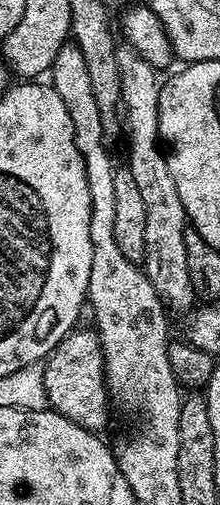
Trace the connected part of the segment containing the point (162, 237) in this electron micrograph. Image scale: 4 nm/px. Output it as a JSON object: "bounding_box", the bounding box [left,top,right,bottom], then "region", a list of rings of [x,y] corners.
{"bounding_box":[115,45,196,312],"region":[[[119,45],[115,48],[115,60],[119,76],[123,82],[122,114],[125,116],[125,140],[127,139],[127,163],[125,169],[133,173],[133,181],[145,204],[145,257],[142,268],[147,272],[153,289],[157,289],[159,298],[172,312],[183,311],[196,306],[193,281],[189,281],[189,264],[185,257],[185,233],[189,229],[189,220],[185,213],[185,205],[181,205],[181,196],[177,193],[177,184],[173,181],[173,173],[169,173],[167,156],[161,146],[159,137],[159,89],[161,86],[160,72],[155,70],[149,61],[145,61],[132,47]]]}

